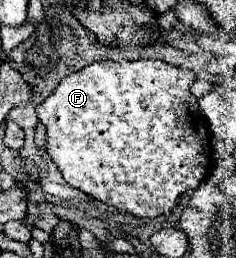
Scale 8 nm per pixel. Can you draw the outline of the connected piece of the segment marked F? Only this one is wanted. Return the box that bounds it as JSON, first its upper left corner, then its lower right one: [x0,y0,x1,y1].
[36,59,210,217]

